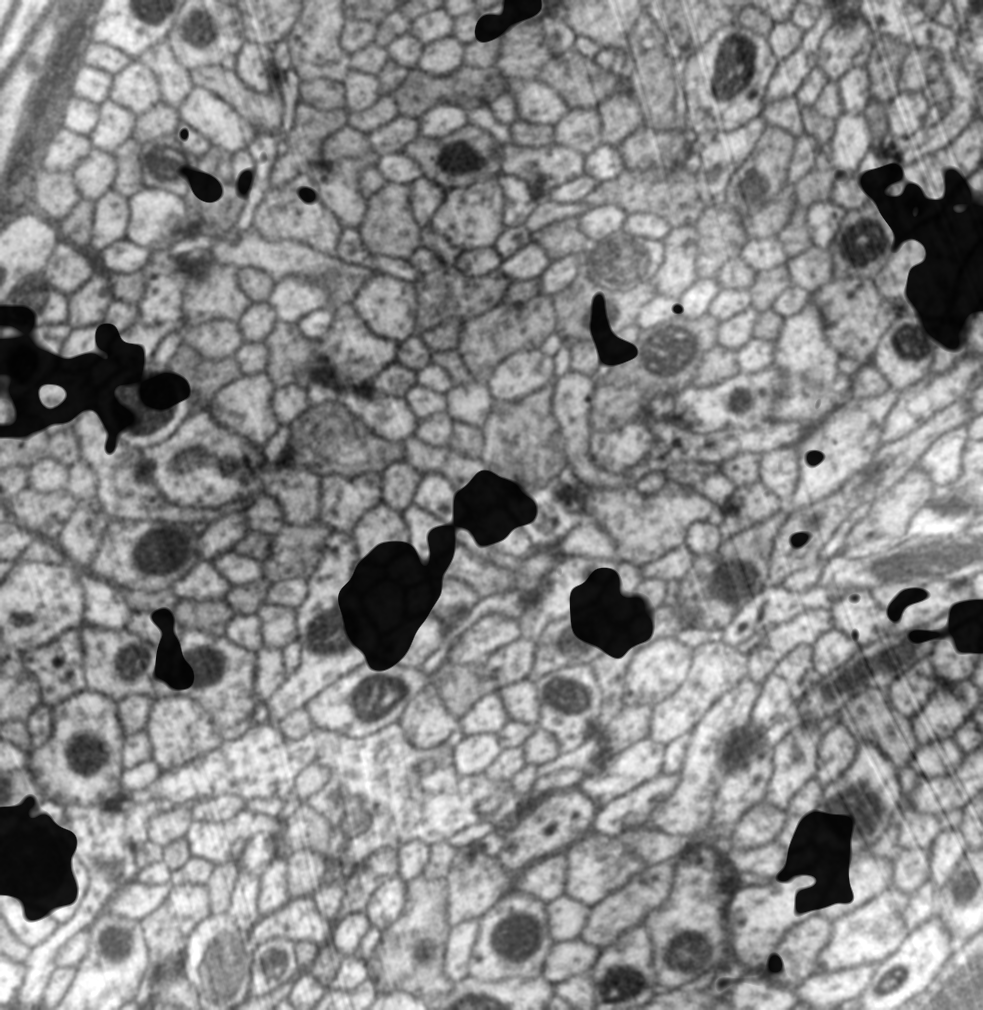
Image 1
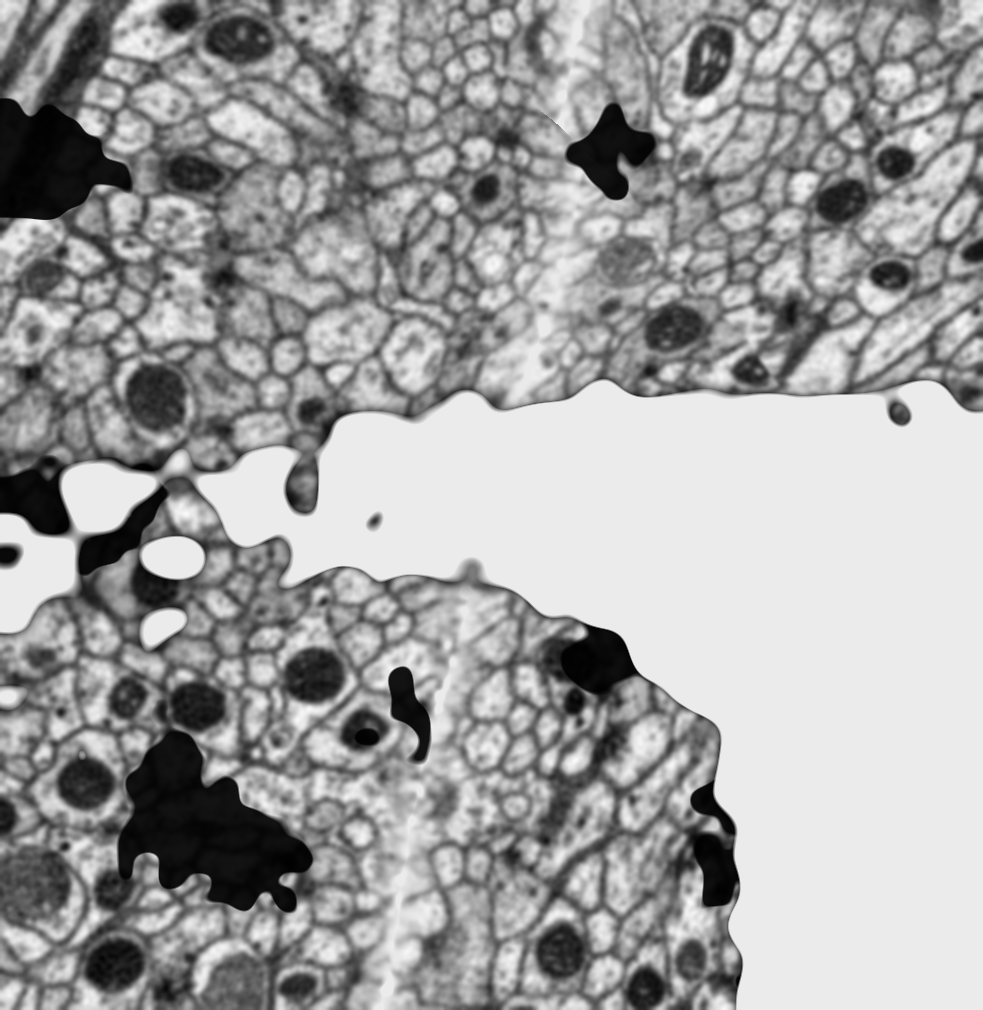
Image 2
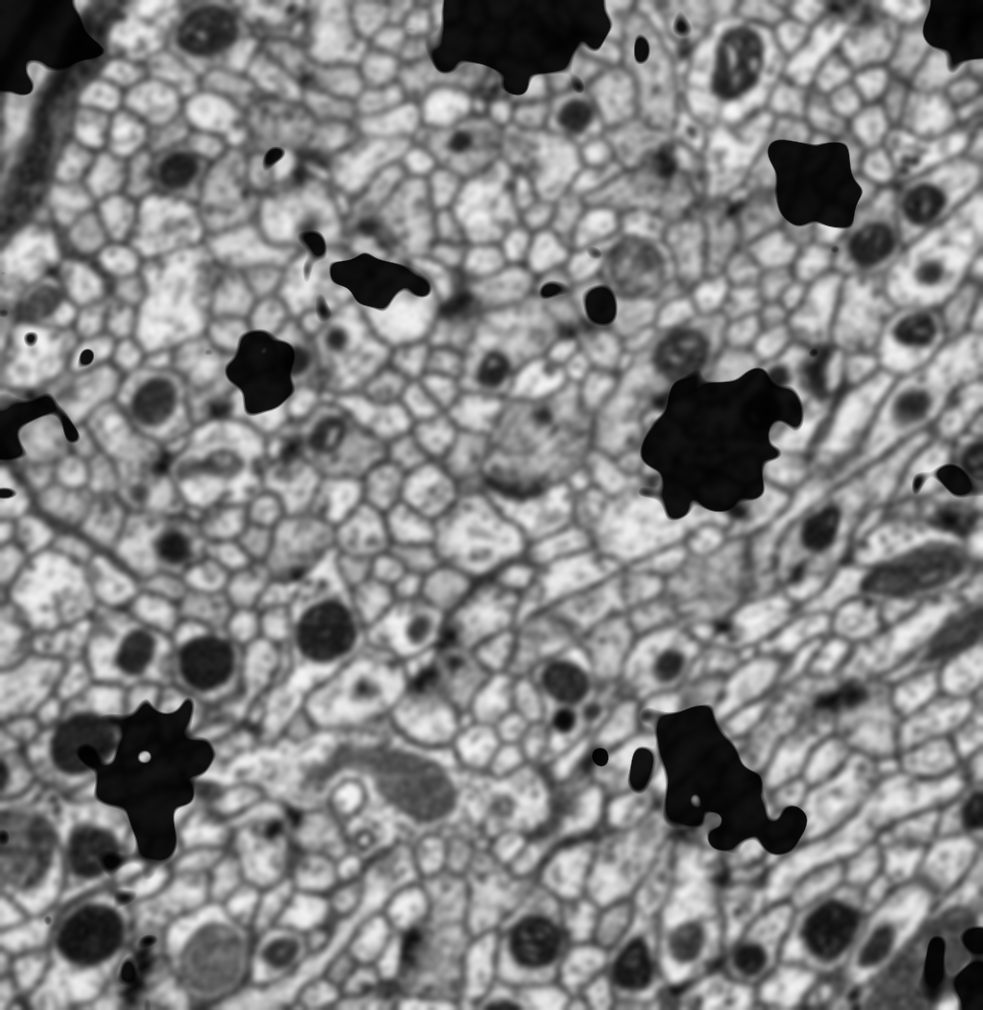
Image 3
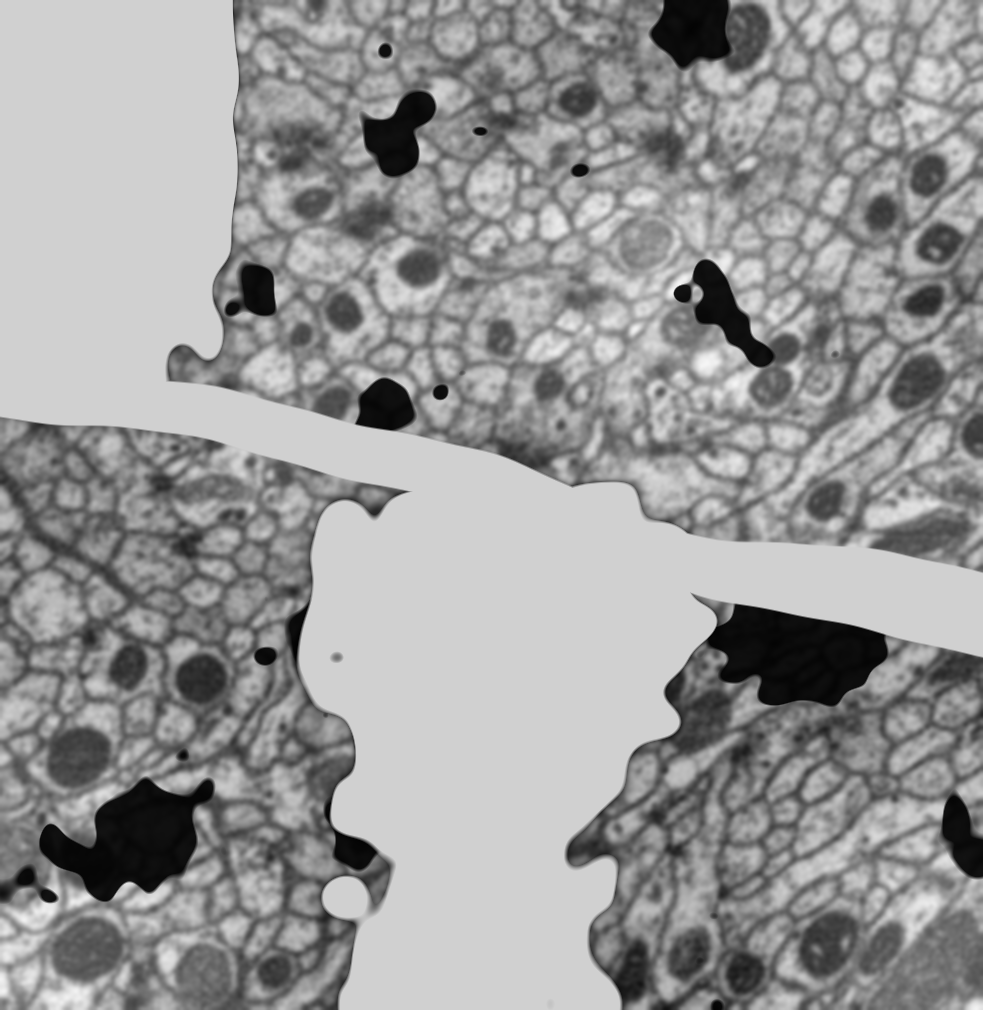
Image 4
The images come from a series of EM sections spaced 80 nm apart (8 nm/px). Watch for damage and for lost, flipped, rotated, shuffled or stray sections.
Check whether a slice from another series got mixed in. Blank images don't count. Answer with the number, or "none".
none

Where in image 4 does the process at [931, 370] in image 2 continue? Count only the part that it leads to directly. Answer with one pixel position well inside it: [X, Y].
[933, 442]

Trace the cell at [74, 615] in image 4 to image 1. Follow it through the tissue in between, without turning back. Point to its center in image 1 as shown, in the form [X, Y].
[39, 600]

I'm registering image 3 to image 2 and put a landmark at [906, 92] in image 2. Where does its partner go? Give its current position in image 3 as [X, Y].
[939, 127]

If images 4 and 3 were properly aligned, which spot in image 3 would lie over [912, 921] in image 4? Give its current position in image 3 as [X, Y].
[914, 914]

